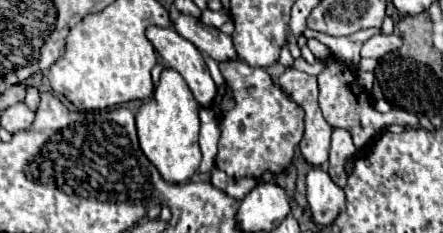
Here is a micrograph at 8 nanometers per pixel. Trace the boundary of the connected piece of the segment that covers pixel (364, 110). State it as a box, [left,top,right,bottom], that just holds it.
[318,55,418,149]

